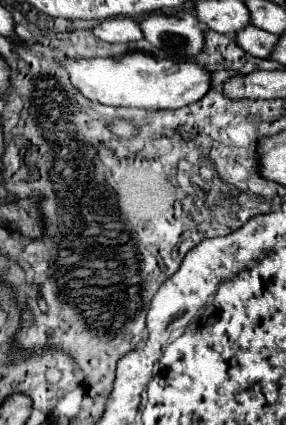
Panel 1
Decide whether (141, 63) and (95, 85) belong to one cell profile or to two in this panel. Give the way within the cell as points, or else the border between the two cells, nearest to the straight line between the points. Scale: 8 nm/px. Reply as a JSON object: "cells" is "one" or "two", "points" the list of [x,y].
{"cells":"one","points":[[118,79]]}

